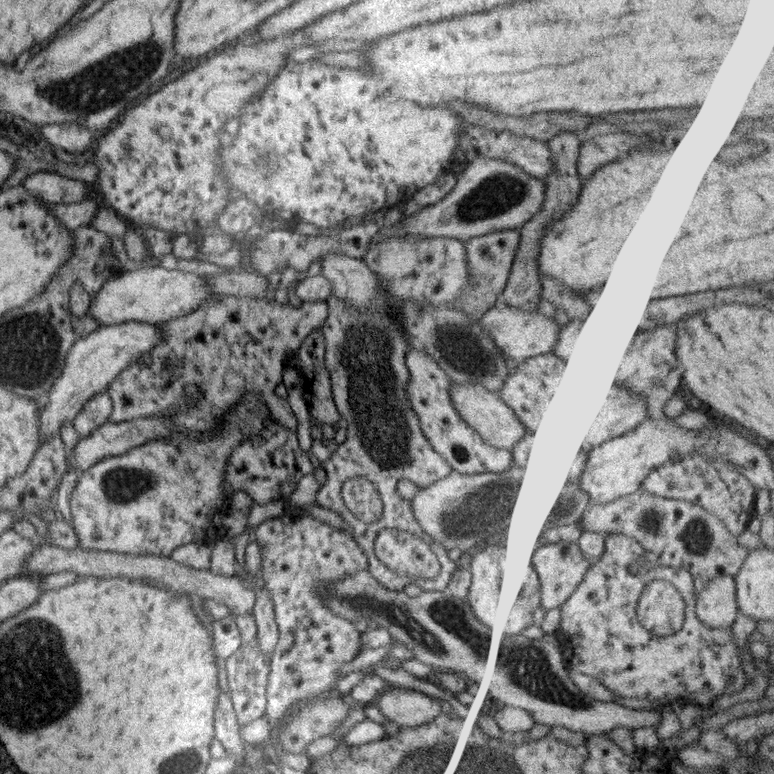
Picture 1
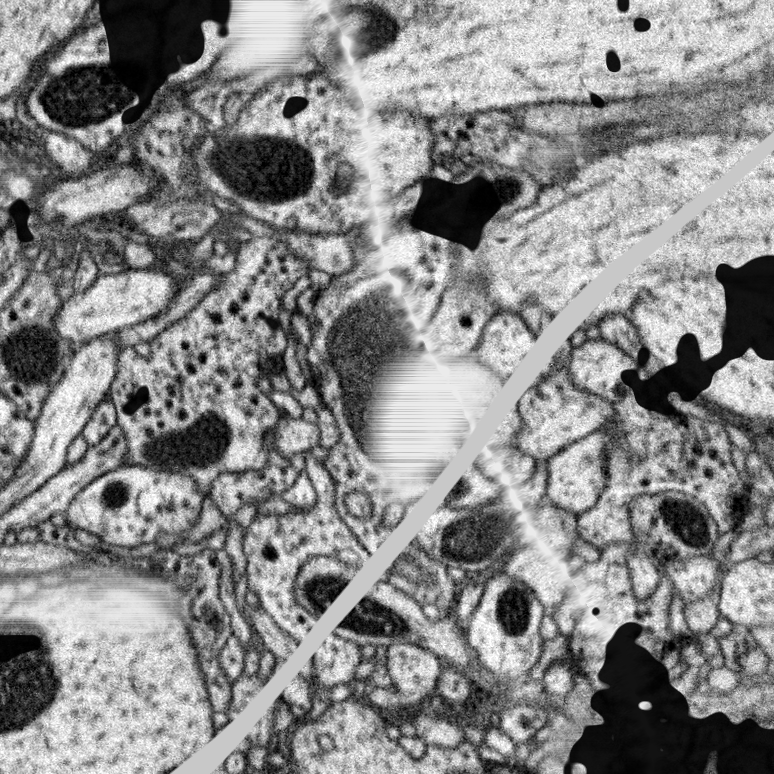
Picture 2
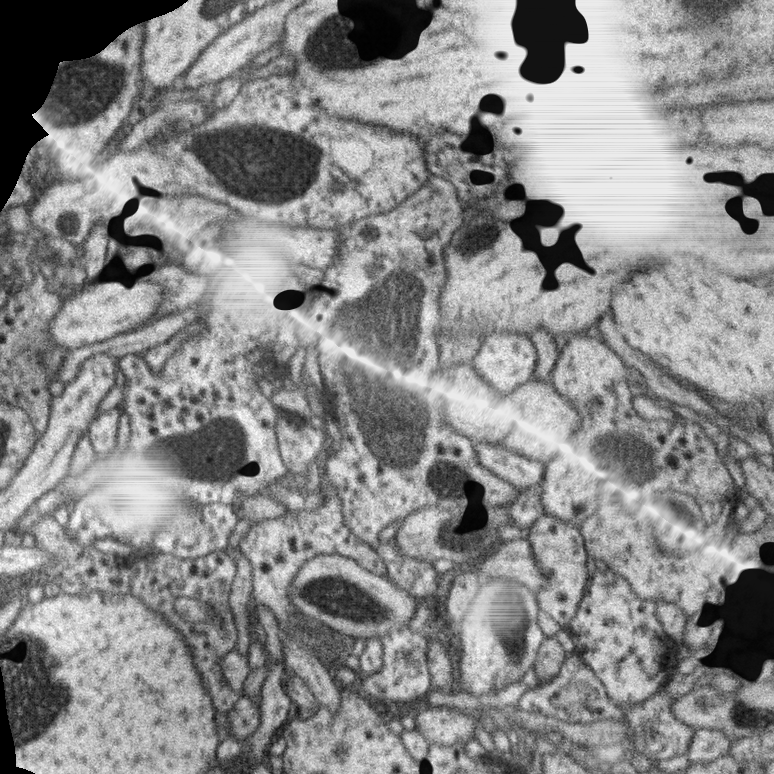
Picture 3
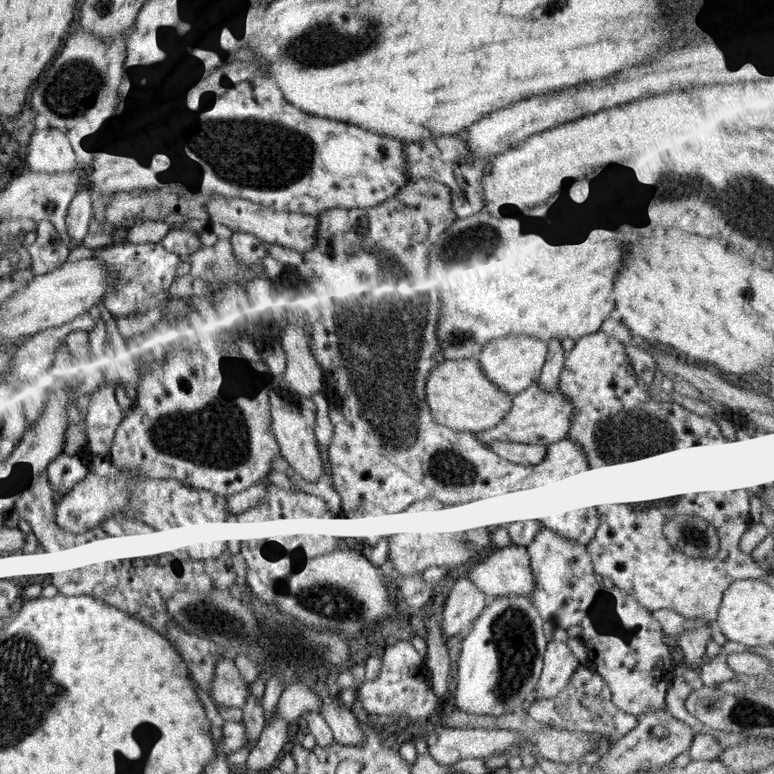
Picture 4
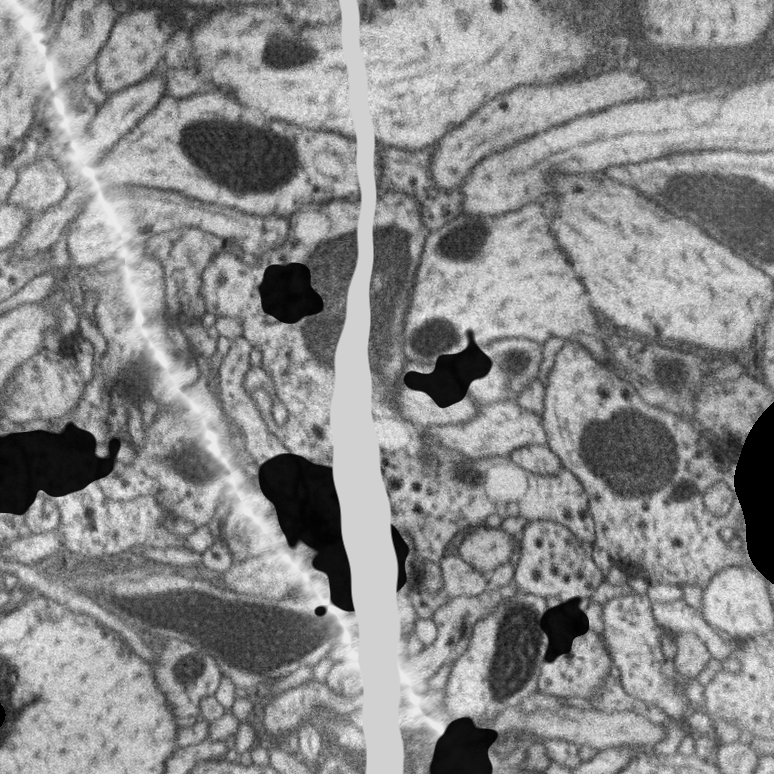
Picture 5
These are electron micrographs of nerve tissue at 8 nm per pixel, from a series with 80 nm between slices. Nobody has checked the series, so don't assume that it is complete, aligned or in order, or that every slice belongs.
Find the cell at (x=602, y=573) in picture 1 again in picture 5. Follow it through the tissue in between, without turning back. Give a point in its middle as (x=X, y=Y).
(x=633, y=636)

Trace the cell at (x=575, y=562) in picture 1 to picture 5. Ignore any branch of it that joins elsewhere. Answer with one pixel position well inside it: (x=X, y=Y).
(x=486, y=549)

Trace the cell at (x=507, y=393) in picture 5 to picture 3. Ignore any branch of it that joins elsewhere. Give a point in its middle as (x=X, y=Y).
(x=507, y=359)

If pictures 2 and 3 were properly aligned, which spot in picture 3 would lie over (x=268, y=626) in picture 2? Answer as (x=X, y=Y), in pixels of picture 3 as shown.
(x=277, y=630)

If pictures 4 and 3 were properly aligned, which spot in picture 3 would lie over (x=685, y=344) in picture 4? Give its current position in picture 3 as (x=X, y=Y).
(x=674, y=358)

